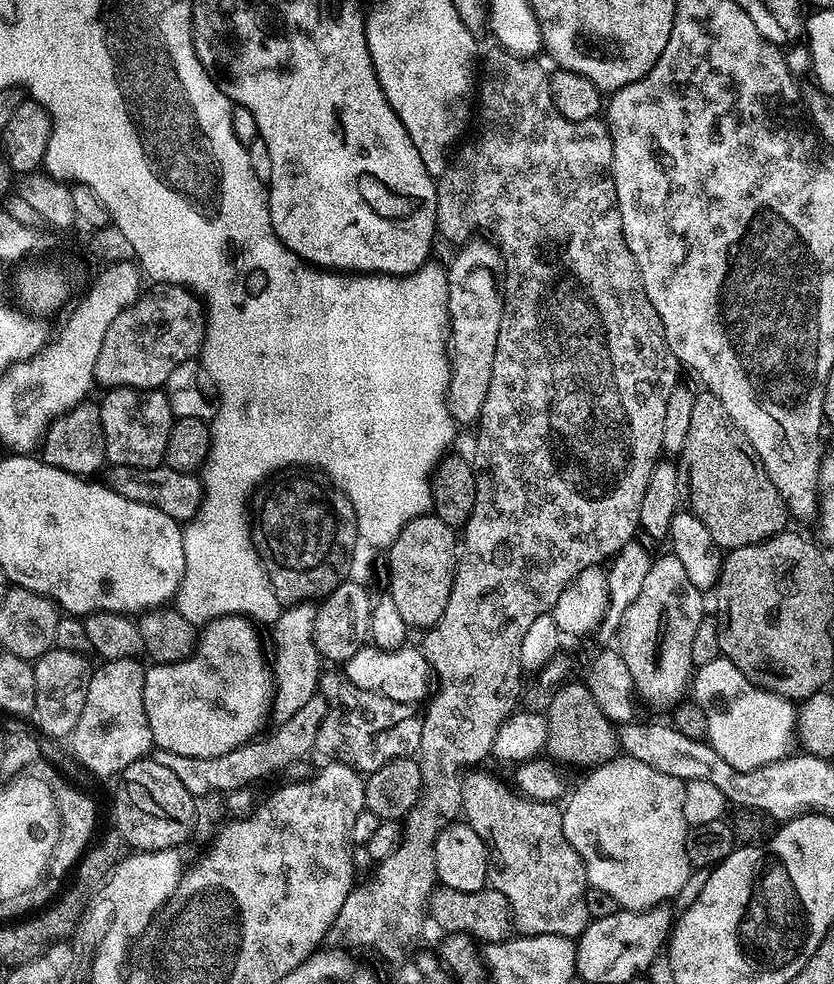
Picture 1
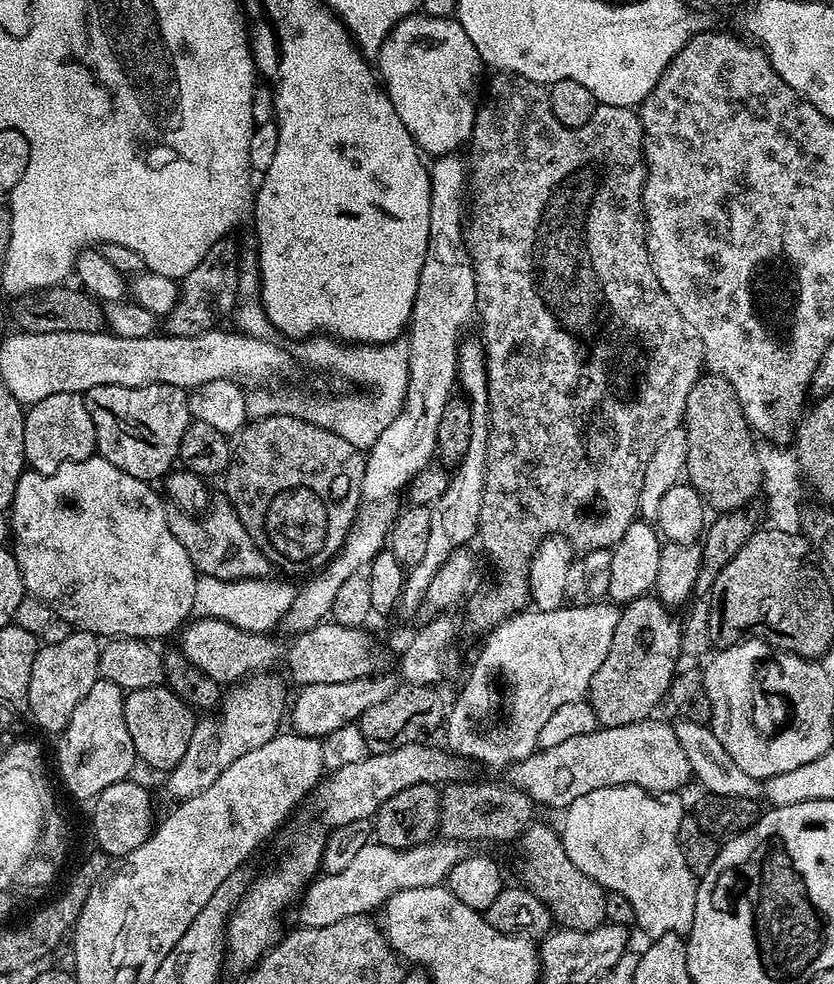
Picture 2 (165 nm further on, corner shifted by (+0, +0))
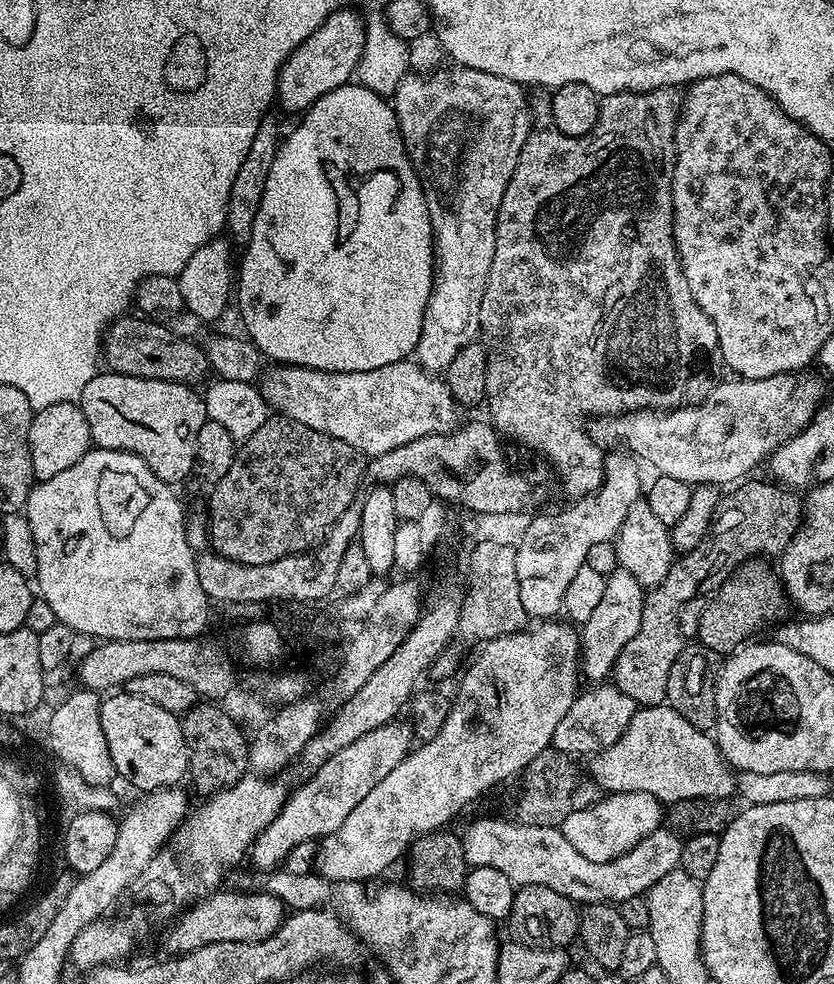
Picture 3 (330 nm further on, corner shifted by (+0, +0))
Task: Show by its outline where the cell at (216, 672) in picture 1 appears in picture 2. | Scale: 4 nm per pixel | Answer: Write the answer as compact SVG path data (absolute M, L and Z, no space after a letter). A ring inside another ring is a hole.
M167 686L143 688L127 693L124 698L126 730L134 742L134 750L141 761L152 768L170 770L186 754L190 738L198 726L197 713L178 694Z

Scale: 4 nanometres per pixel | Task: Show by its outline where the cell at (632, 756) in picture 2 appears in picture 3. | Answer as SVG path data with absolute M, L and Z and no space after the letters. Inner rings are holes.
M667 703L637 707L622 738L614 746L595 753L587 764L588 775L607 793L641 792L668 806L694 798L727 800L738 788L737 777L715 739L690 726Z

